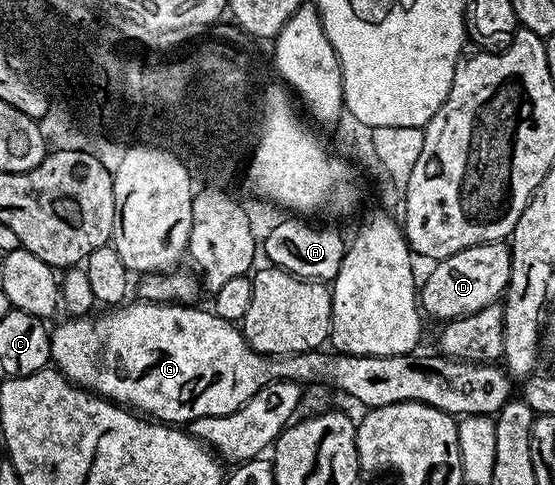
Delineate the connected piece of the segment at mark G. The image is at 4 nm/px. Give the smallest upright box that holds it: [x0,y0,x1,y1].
[51,300,513,424]

